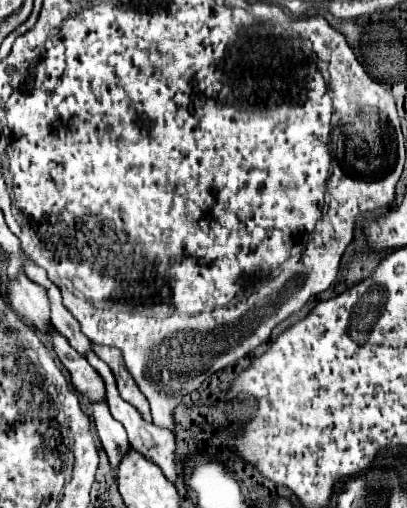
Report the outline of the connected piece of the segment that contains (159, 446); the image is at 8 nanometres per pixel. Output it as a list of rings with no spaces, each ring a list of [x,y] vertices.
[[[86,352],[86,360],[90,362],[92,368],[96,368],[96,372],[102,376],[104,384],[106,384],[106,400],[110,406],[110,414],[114,416],[114,420],[118,420],[126,432],[128,432],[128,440],[130,446],[134,450],[138,450],[140,454],[144,454],[148,460],[152,460],[154,464],[158,464],[158,468],[164,472],[164,476],[174,482],[176,480],[176,456],[174,456],[174,434],[168,432],[166,428],[156,428],[154,422],[146,422],[140,412],[136,412],[136,408],[132,408],[132,404],[128,404],[126,400],[120,398],[120,392],[116,392],[116,380],[112,380],[112,372],[108,368],[108,364],[104,364],[94,352]]]

